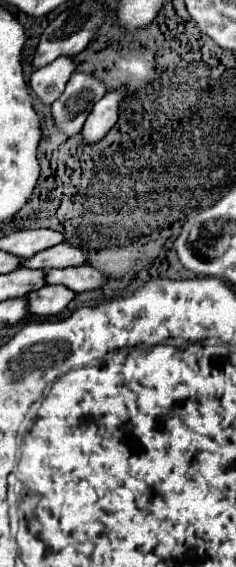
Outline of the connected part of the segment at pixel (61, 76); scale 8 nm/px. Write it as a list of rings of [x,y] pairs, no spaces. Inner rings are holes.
[[[59,57],[53,63],[31,73],[29,79],[31,91],[41,99],[43,105],[51,105],[63,93],[65,83],[73,75],[73,71],[75,71],[73,57]]]

